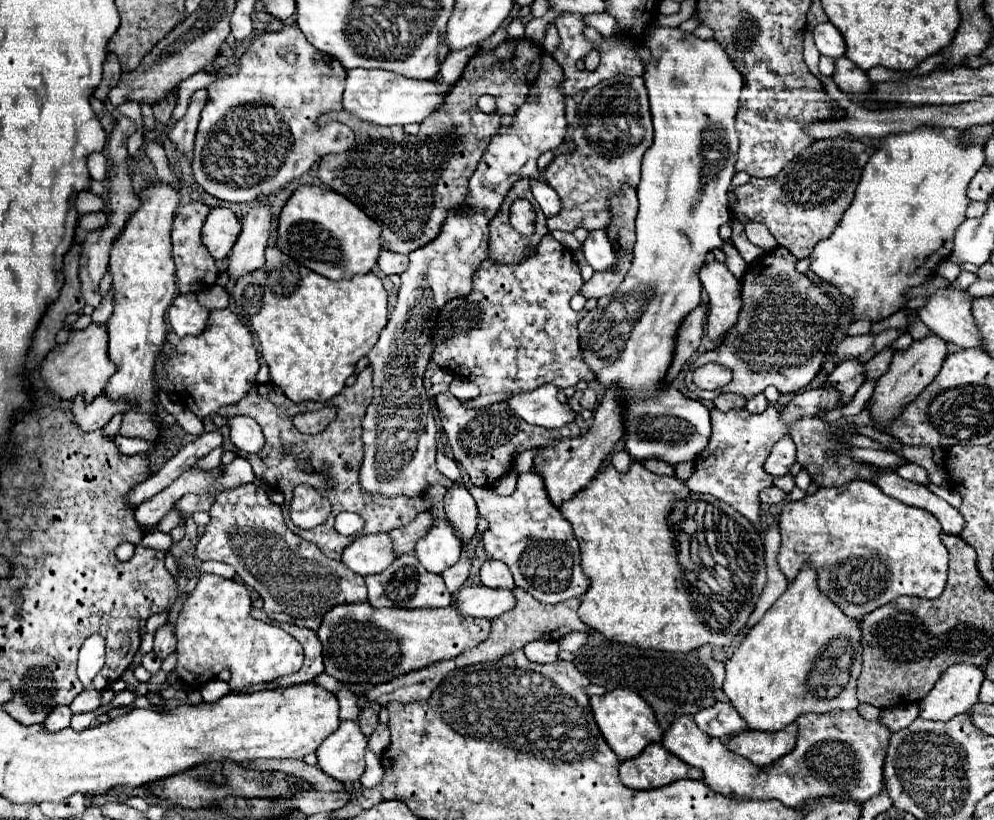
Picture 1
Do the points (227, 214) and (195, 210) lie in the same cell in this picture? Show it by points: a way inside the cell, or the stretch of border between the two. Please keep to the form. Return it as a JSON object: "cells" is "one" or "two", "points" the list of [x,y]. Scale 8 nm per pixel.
{"cells":"two","points":[[211,208],[210,214],[207,216],[206,222],[202,227],[202,241],[208,248],[210,255],[219,262]]}

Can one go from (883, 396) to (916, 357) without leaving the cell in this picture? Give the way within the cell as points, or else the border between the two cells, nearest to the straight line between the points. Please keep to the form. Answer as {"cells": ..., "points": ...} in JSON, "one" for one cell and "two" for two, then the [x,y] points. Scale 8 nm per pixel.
{"cells":"one","points":[[884,398],[887,392],[892,379]]}

